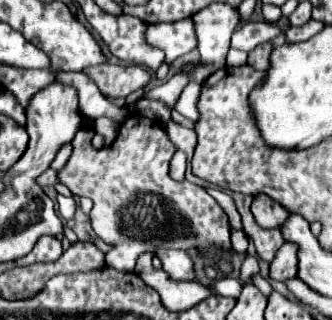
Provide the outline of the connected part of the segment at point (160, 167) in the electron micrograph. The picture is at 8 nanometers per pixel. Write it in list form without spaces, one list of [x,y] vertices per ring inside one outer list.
[[[132,111],[126,121],[120,123],[118,137],[102,147],[94,149],[92,147],[92,137],[96,131],[92,127],[80,127],[76,137],[72,139],[72,155],[66,161],[66,165],[58,171],[58,179],[62,185],[66,185],[72,195],[76,197],[90,197],[94,201],[90,221],[94,233],[110,245],[110,251],[106,253],[106,263],[112,265],[114,269],[120,269],[124,273],[132,273],[138,257],[142,253],[156,255],[158,249],[218,249],[218,251],[228,251],[230,249],[230,223],[228,215],[222,211],[222,207],[208,195],[206,189],[182,181],[176,183],[168,175],[168,165],[172,155],[176,153],[176,147],[168,139],[166,131],[162,125],[156,123],[144,123],[142,113]]]

